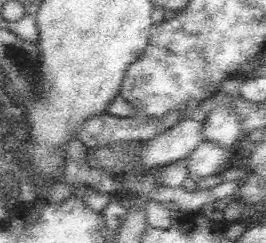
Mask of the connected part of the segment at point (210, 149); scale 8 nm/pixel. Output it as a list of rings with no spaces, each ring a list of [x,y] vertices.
[[[204,140],[188,158],[189,178],[197,181],[204,176],[226,172],[225,162],[229,160],[229,153],[227,149]]]

